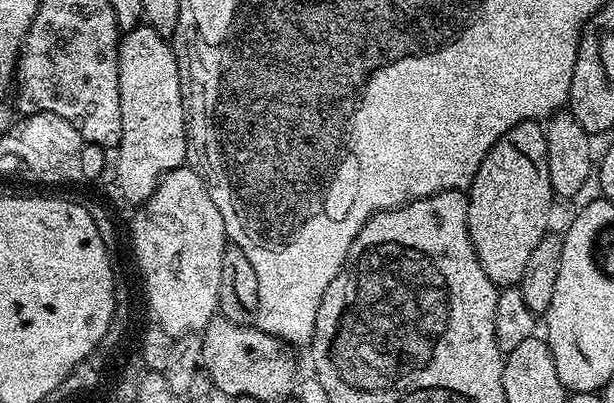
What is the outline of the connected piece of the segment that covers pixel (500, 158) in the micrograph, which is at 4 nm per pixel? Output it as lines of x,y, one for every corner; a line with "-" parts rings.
526,120
507,131
493,145
491,152
487,152
483,164
479,164
479,172
475,172
473,183
467,188
467,197
467,228
471,244
475,248
475,256
479,256
479,264
483,264
483,272
487,272
487,276
499,288
517,286
535,244
539,244
539,240
543,240
543,236
550,229
549,209
552,208
553,202
555,203
547,168
544,125
537,120

